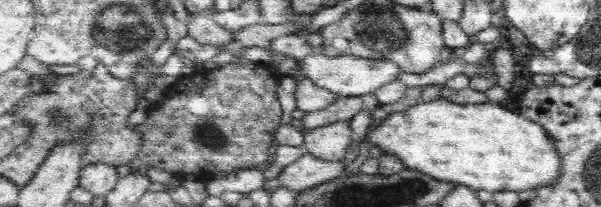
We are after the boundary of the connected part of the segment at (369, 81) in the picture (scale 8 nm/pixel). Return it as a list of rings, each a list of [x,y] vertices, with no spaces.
[[[306,55],[304,61],[300,61],[302,75],[306,75],[309,82],[316,86],[332,91],[340,96],[362,96],[373,93],[388,83],[397,81],[401,70],[392,62],[380,59],[365,59],[355,55]]]

